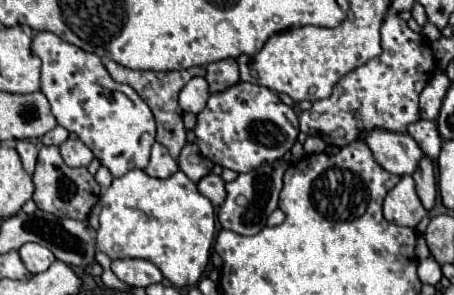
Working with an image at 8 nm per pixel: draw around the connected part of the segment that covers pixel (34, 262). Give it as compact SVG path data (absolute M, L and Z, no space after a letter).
M26 243L26 245L20 247L18 253L20 253L24 265L28 267L28 271L34 273L34 275L46 271L56 261L54 253L48 247L38 245L38 243Z

